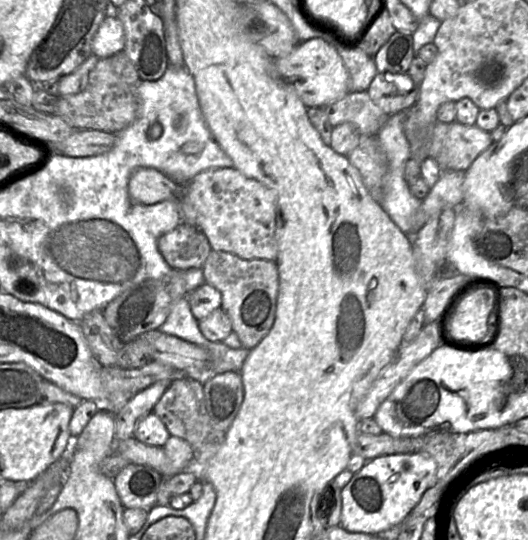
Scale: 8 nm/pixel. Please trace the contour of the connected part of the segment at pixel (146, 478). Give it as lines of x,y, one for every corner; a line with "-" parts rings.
129,464
114,477
113,481
124,508
149,511
157,504
162,476
152,467

